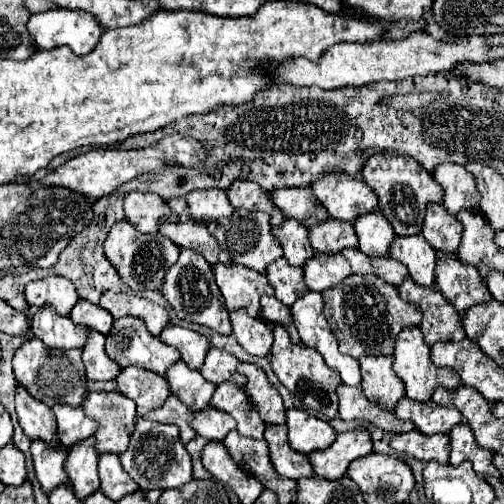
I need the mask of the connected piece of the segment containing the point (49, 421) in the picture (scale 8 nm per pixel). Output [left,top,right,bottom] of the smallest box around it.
[15,384,57,444]

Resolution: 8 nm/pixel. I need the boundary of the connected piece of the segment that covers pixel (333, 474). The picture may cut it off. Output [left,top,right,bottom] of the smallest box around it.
[309,428,373,480]

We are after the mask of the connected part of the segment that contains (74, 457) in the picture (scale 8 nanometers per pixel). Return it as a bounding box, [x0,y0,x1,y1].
[65,436,99,500]

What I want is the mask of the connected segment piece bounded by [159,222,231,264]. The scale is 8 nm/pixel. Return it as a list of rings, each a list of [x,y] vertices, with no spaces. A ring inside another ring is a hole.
[[[163,222],[159,226],[159,232],[163,236],[167,236],[169,240],[173,240],[177,246],[181,248],[189,248],[199,252],[201,256],[205,256],[205,260],[209,264],[215,262],[231,262],[229,254],[219,248],[217,240],[211,236],[211,232],[207,230],[207,226],[203,222]]]

